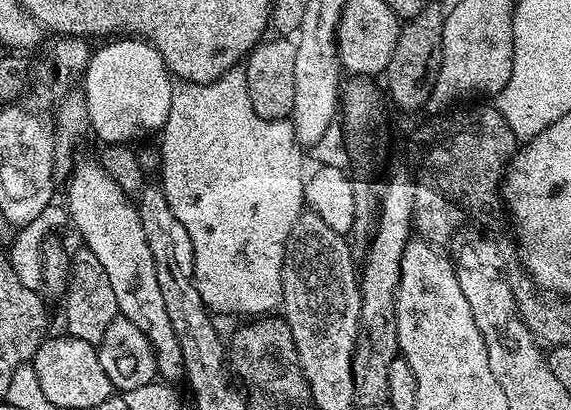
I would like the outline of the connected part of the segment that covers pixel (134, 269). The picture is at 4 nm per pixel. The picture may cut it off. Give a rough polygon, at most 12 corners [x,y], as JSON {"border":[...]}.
{"border":[[79,161],[67,213],[158,376],[184,376],[138,204]]}

